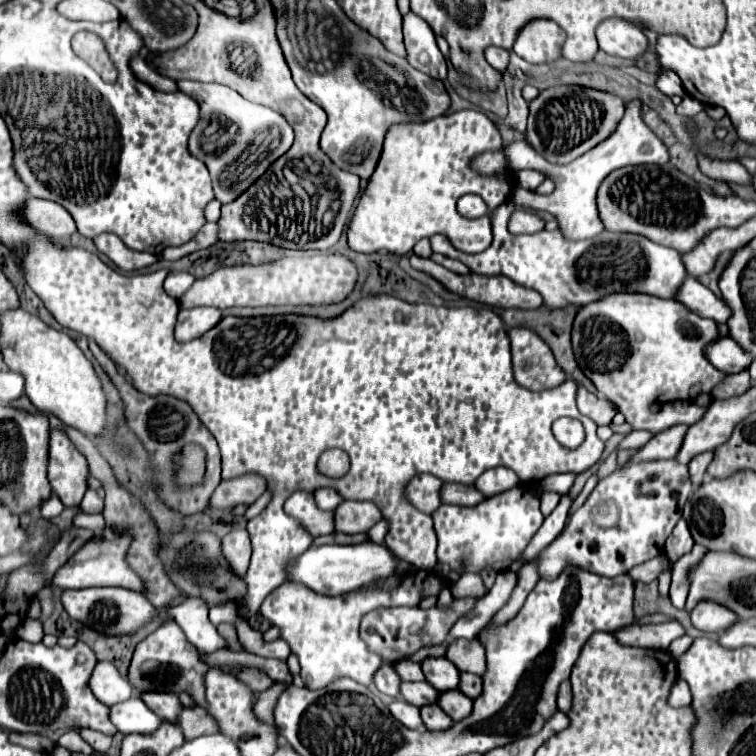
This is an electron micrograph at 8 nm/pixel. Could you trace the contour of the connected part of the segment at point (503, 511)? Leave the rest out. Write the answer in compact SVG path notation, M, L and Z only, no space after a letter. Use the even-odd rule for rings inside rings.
M517 486L513 490L501 492L487 498L477 506L453 506L443 504L433 512L435 532L437 532L437 558L453 566L455 570L465 564L467 572L477 572L479 568L491 566L497 572L509 568L509 562L525 550L529 538L541 528L543 514L539 510L539 498L529 492L527 486Z

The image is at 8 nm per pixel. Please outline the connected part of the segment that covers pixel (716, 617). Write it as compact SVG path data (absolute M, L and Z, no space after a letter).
M701 602L691 612L691 624L703 632L723 630L725 626L729 626L729 622L733 622L733 618L737 616L731 610L725 610L723 606L711 602Z

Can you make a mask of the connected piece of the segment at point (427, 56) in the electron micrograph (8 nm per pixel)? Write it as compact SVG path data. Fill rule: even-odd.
M409 12L403 18L403 36L405 36L407 62L415 70L419 70L431 78L445 80L447 64L445 64L445 58L437 46L431 26L417 14Z

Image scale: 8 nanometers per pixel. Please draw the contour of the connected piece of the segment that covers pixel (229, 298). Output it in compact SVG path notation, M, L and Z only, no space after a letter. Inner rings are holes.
M307 256L307 258L281 258L269 266L229 266L219 268L207 278L195 280L189 292L179 300L181 308L195 306L217 306L221 310L231 306L267 306L267 304L329 304L343 300L357 282L357 268L345 256Z

